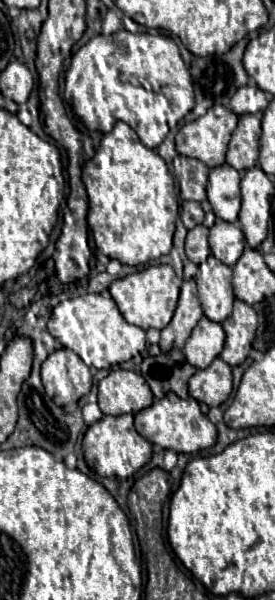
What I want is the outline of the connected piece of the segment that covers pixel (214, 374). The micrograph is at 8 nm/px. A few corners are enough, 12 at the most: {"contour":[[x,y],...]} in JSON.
{"contour":[[222,358],[198,370],[190,396],[220,406],[232,392],[232,372]]}

